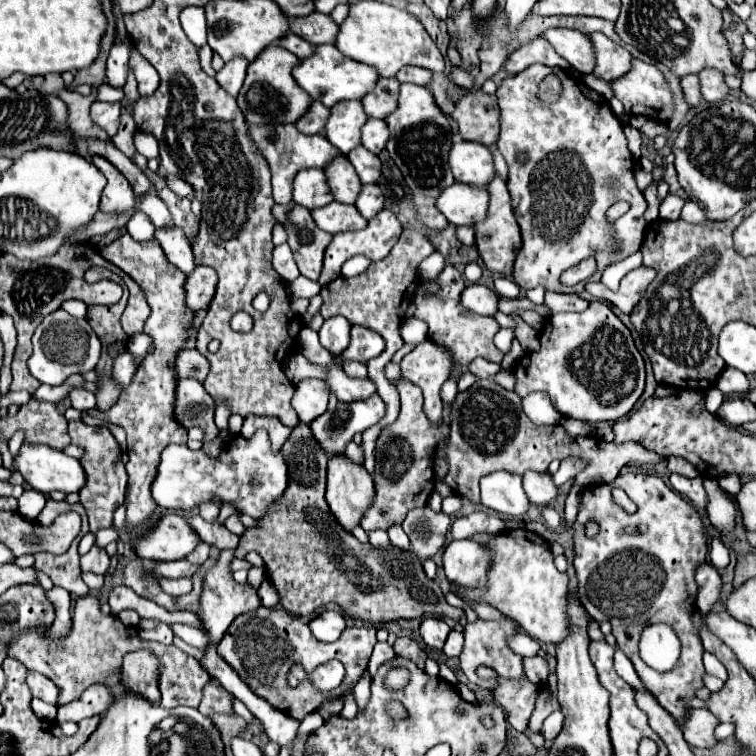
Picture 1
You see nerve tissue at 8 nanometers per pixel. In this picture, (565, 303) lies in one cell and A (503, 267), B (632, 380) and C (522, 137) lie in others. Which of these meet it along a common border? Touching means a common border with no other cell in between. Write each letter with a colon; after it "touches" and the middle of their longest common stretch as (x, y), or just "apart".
A: apart
B: touches (571, 311)
C: touches (561, 292)

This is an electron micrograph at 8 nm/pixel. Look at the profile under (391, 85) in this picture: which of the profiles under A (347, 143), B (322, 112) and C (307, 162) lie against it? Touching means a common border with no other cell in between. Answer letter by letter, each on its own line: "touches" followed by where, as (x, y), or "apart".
A: touches (364, 109)
B: apart
C: apart

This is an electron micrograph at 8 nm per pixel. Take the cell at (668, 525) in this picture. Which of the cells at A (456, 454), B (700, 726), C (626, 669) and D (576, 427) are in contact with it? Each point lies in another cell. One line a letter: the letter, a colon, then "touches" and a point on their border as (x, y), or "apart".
A: touches (615, 477)
B: touches (683, 717)
C: touches (632, 665)
D: apart

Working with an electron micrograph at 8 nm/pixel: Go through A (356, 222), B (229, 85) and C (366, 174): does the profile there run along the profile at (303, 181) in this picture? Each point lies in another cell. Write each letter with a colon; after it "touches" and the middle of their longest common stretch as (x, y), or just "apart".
A: touches (322, 206)
B: apart
C: apart

